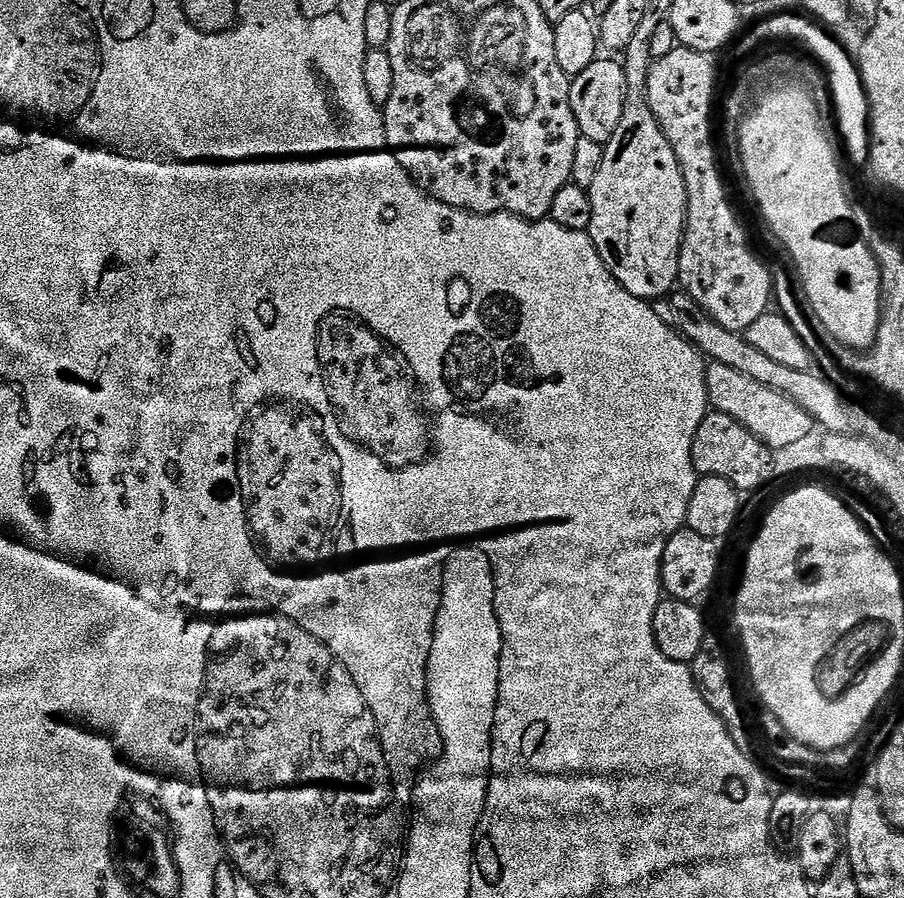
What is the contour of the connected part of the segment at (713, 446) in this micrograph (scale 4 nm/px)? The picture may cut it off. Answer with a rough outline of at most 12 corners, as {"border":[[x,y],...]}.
{"border":[[712,410],[692,443],[697,477],[737,492],[777,475],[773,449],[730,414]]}

